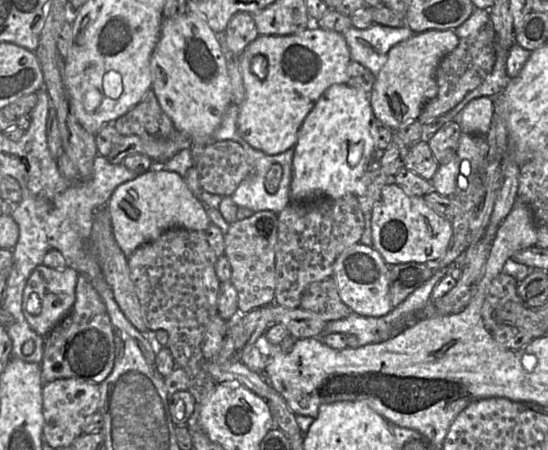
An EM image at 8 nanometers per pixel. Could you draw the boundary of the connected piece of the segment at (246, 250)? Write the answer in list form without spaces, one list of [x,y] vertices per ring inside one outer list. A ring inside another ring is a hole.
[[[264,210],[229,224],[224,236],[224,253],[231,266],[231,282],[237,290],[241,313],[269,305],[275,301],[275,245],[278,237],[277,214]]]

